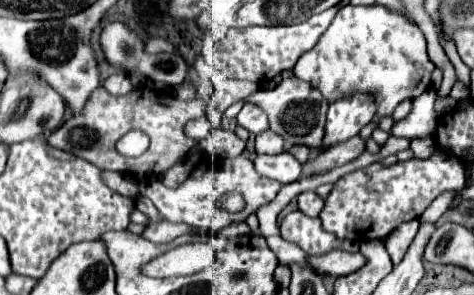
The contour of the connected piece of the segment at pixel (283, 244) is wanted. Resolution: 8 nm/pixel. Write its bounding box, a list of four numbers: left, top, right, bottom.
[266,235,308,267]

